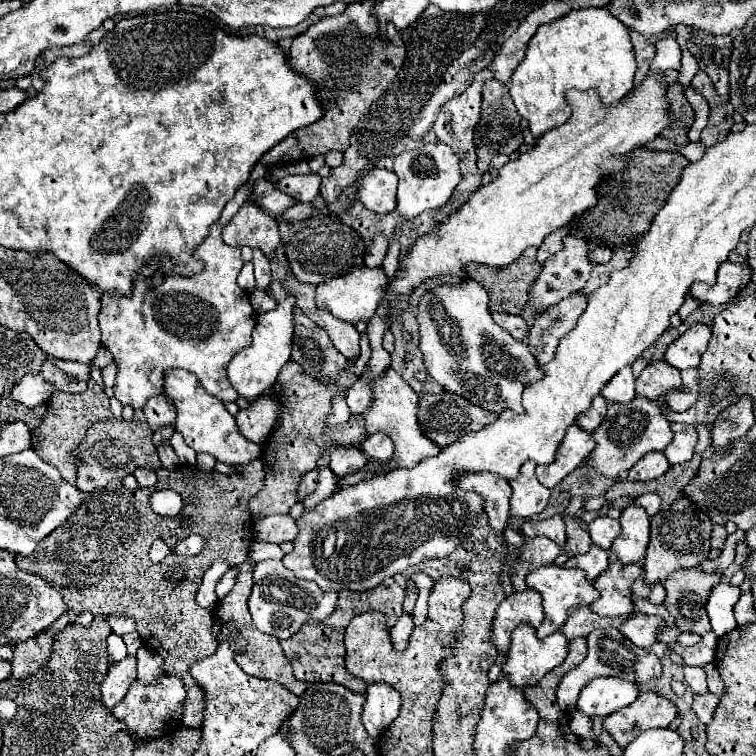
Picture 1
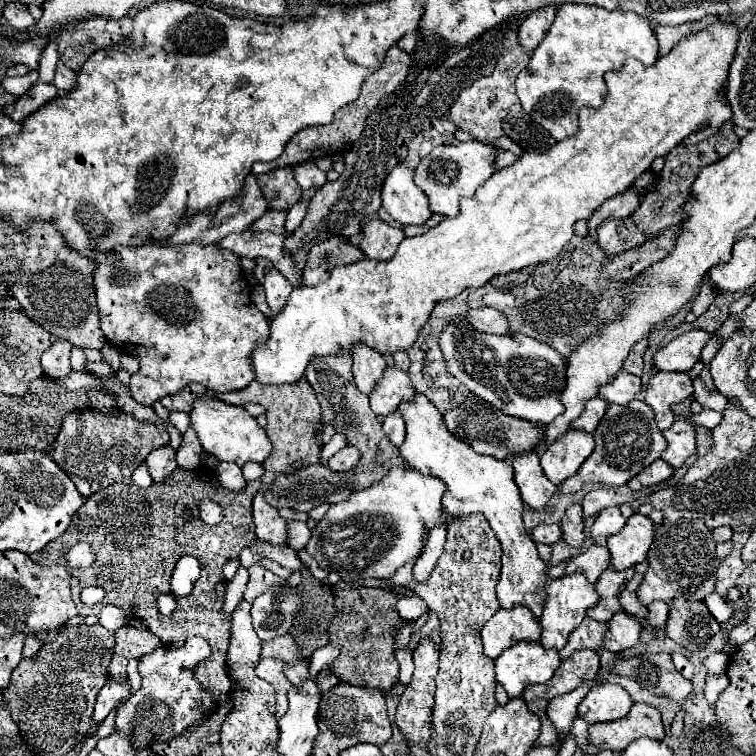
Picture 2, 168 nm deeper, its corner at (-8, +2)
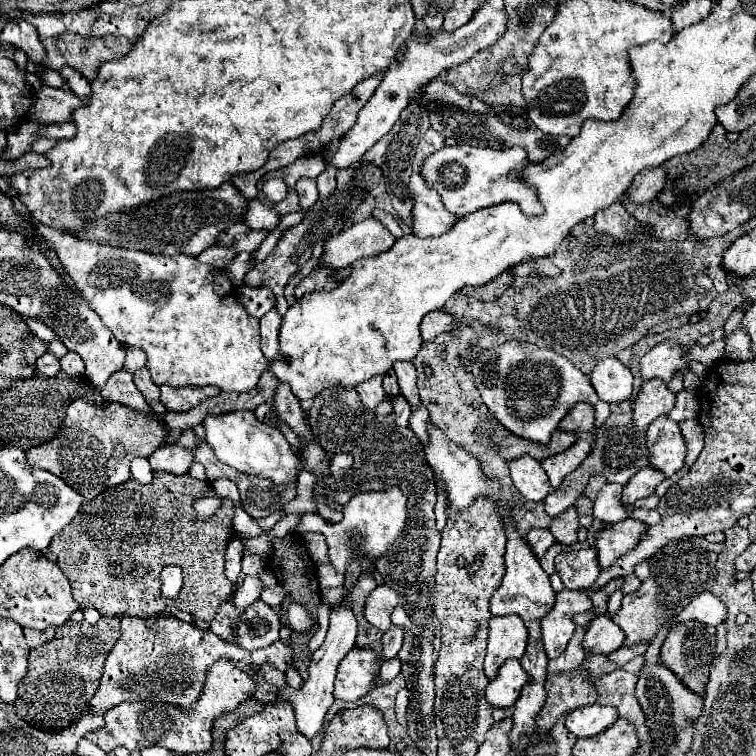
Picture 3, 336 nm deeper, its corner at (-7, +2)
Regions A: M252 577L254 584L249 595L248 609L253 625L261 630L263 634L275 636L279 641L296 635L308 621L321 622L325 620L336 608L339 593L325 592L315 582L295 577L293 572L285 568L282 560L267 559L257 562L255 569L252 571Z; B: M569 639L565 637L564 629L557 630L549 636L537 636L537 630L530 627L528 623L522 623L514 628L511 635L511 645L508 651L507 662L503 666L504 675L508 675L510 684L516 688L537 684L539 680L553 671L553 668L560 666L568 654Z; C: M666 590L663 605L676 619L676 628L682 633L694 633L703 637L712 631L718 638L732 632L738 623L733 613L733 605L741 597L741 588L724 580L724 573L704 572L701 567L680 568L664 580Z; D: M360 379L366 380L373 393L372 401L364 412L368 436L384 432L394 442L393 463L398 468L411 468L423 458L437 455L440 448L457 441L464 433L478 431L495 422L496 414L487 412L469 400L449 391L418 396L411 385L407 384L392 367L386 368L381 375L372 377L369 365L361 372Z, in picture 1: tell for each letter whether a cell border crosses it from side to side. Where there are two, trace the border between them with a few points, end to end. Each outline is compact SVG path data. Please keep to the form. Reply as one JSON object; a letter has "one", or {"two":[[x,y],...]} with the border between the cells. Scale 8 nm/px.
{"A":"one","B":"one","C":{"two":[[723,580],[709,592],[705,600],[704,608],[712,630]]},"D":{"two":[[420,397],[417,401],[416,413],[418,426],[426,437],[440,447]]}}

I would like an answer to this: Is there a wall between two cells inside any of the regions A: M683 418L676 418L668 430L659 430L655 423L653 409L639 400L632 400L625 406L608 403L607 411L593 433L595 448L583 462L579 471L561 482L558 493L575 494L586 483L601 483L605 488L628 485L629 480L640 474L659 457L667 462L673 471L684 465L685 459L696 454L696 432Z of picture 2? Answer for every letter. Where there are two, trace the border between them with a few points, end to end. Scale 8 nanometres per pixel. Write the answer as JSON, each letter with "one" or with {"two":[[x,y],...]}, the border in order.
{"A":{"two":[[662,431],[661,434],[667,444],[660,454],[661,456]]}}

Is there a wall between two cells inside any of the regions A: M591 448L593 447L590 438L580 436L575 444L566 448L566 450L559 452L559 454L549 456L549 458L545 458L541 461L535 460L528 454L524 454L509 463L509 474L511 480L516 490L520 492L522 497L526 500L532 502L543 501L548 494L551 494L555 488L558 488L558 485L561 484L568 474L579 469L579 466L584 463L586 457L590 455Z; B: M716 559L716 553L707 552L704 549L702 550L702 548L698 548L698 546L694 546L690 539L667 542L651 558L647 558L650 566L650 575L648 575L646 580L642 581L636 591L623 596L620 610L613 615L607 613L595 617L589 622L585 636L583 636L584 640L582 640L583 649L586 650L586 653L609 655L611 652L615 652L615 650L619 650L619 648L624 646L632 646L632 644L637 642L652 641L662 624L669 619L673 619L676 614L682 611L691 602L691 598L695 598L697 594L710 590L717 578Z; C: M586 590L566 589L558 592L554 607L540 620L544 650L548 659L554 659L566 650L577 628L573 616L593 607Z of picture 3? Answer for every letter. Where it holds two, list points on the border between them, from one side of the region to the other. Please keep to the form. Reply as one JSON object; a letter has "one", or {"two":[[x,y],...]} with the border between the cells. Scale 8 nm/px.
{"A":{"two":[[540,461],[539,463],[547,476],[549,484],[554,489]]},"B":{"two":[[606,615],[624,632],[624,645]]},"C":"one"}

